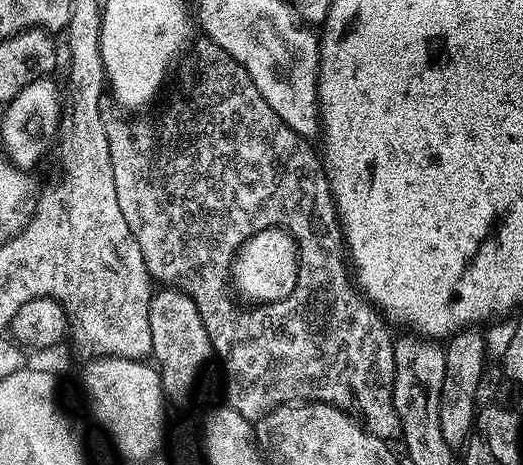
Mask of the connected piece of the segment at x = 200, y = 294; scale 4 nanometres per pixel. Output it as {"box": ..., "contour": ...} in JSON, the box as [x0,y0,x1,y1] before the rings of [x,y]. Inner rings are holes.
{"box":[105,36,401,440],"contour":[[[204,36],[198,38],[193,51],[189,55],[188,53],[184,55],[184,58],[186,57],[185,66],[177,70],[177,91],[170,96],[169,103],[158,114],[153,114],[150,118],[145,114],[139,115],[138,118],[111,118],[111,116],[105,118],[107,148],[111,152],[111,172],[115,172],[115,197],[119,200],[123,220],[127,220],[127,228],[138,241],[149,275],[158,283],[161,281],[161,284],[166,287],[186,294],[195,304],[199,316],[205,314],[204,322],[209,322],[207,336],[213,334],[210,338],[211,344],[217,342],[216,348],[213,349],[216,361],[221,361],[221,366],[225,369],[224,401],[248,422],[256,423],[257,419],[280,406],[321,402],[324,406],[334,406],[336,410],[342,410],[350,416],[361,414],[360,421],[368,434],[374,434],[377,438],[386,440],[393,440],[393,437],[396,439],[401,432],[401,421],[395,412],[393,403],[393,347],[395,342],[393,338],[389,339],[389,334],[385,331],[386,325],[382,322],[378,311],[355,293],[350,277],[347,275],[346,265],[344,268],[341,264],[341,258],[343,262],[343,238],[339,233],[339,223],[335,217],[334,207],[331,205],[331,195],[322,163],[319,161],[318,151],[316,154],[305,143],[308,141],[297,135],[269,107],[267,100],[263,100],[259,88],[255,88],[251,76],[230,54],[223,52],[223,48],[216,46],[210,38]],[[255,238],[289,238],[293,242],[293,254],[279,254],[279,256],[285,256],[285,262],[267,266],[271,272],[271,274],[265,274],[267,276],[267,286],[265,286],[267,296],[253,296],[245,292],[245,288],[241,288],[239,284],[241,278],[237,278],[241,270],[245,268],[245,262],[249,262],[247,258],[241,264],[239,256],[245,256],[245,254],[253,256]],[[249,242],[251,242],[251,250],[245,248]]]}

